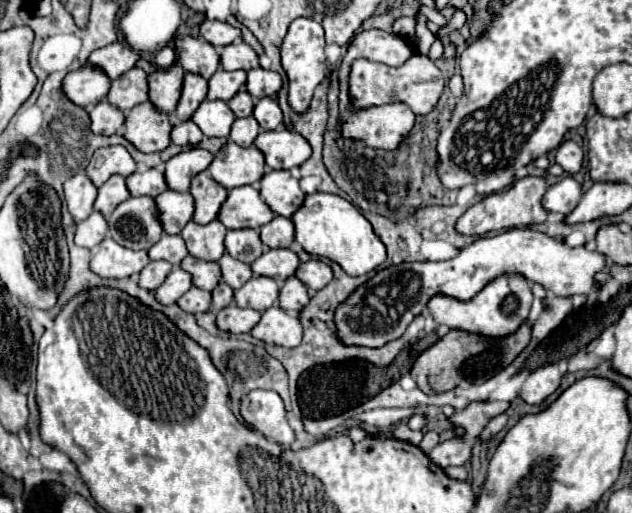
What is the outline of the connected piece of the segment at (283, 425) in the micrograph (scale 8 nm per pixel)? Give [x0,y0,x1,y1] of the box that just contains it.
[241,390,295,446]

